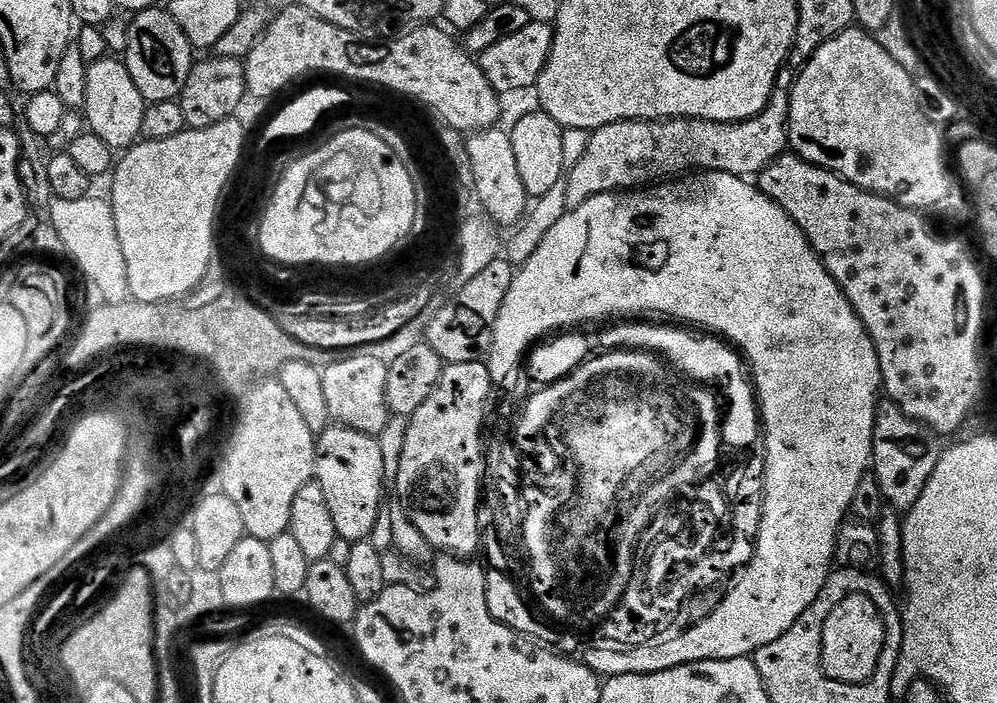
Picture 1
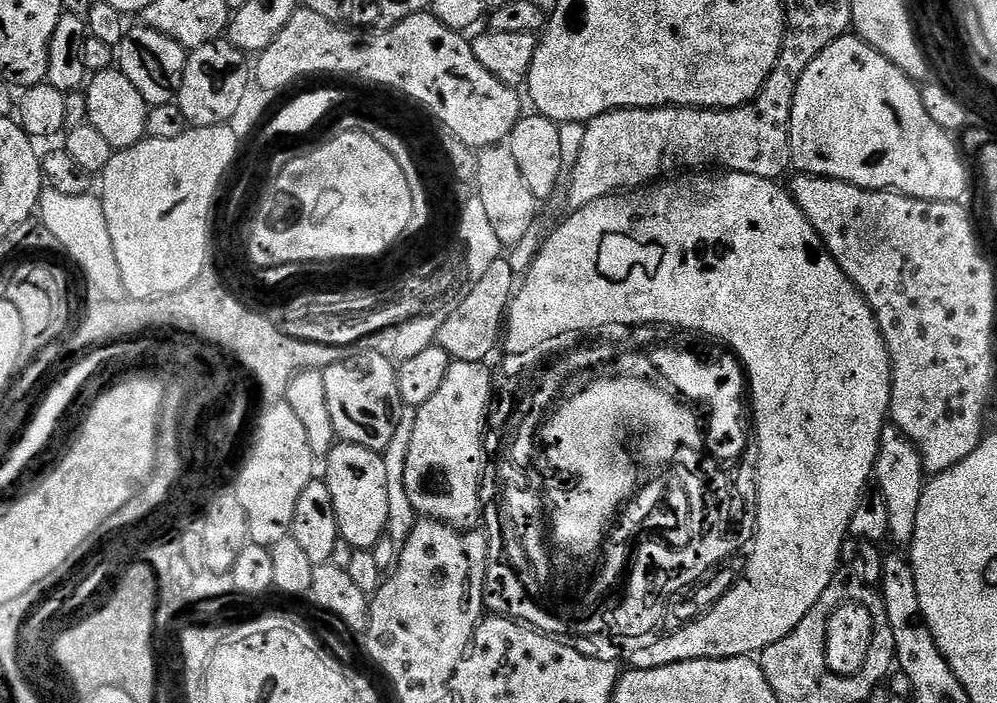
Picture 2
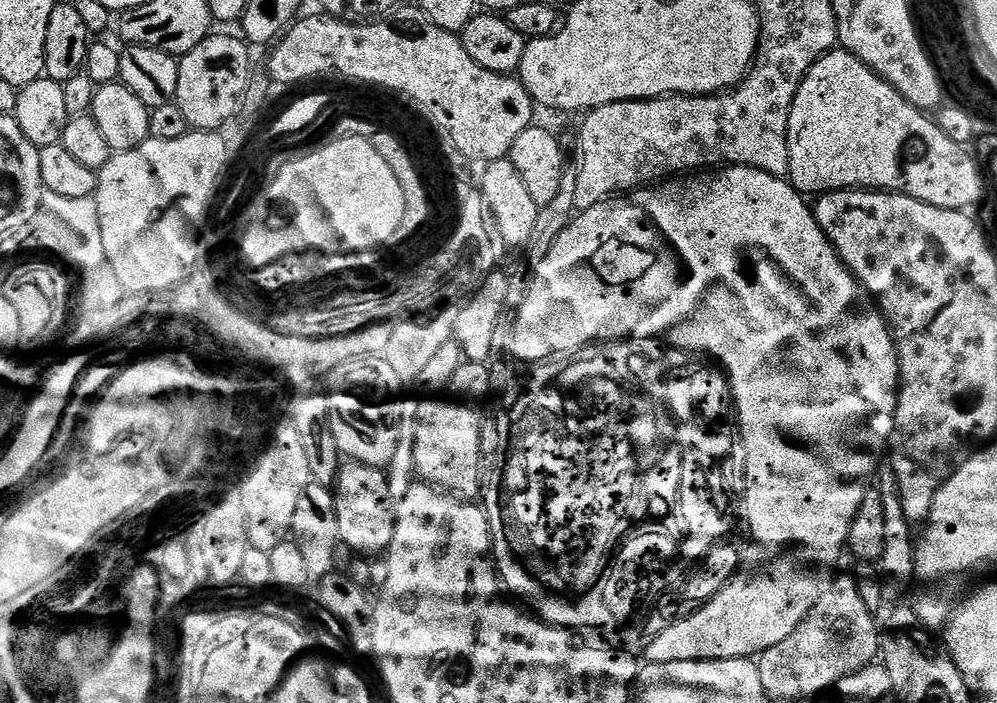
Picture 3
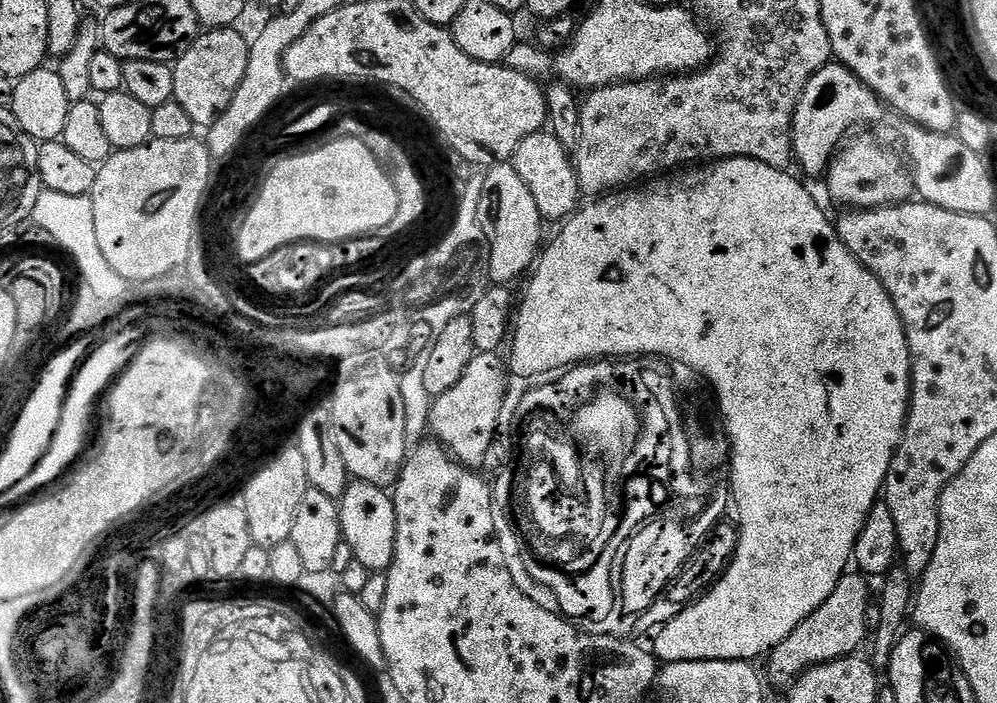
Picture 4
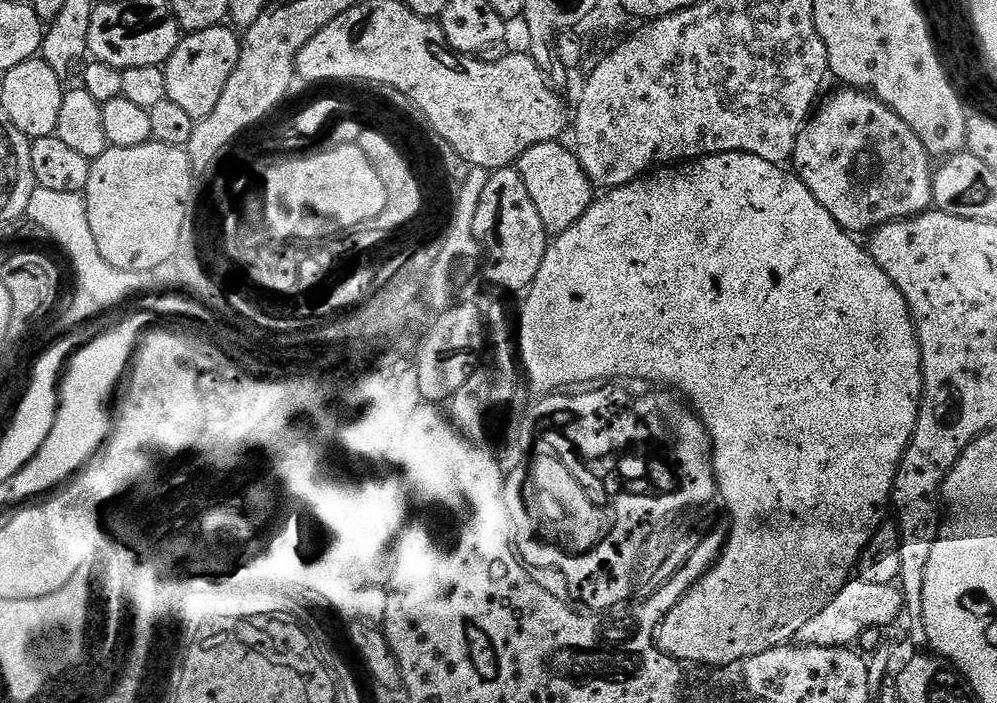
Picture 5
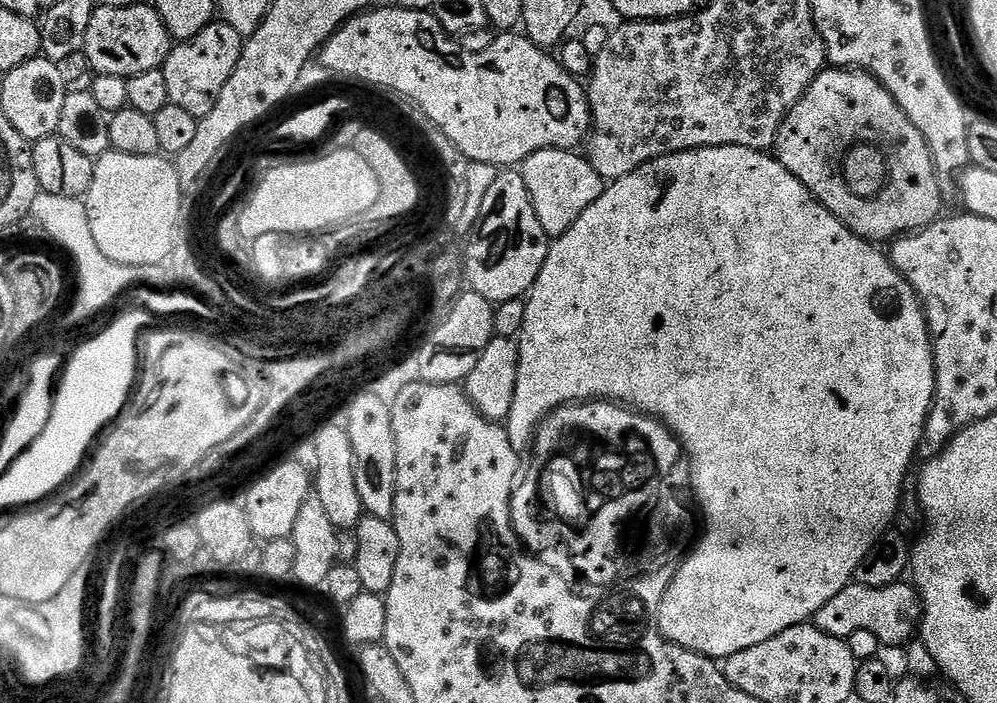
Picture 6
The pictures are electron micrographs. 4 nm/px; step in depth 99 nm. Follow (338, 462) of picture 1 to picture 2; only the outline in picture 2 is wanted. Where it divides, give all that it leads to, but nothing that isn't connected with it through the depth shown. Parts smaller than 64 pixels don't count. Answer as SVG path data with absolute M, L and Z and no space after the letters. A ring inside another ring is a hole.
M337 442L329 450L326 479L330 498L334 498L334 518L338 518L340 538L354 549L372 549L387 533L389 495L386 462L383 455L366 446Z

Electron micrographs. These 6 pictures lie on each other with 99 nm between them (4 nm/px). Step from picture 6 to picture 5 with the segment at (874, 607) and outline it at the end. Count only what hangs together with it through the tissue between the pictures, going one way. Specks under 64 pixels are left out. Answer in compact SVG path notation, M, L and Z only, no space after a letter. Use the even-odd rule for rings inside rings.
M853 578L798 630L795 643L806 646L830 646L831 648L846 648L855 645L856 640L864 630L870 627L887 629L887 624L892 624L900 616L900 611L904 608L904 596L897 589L895 583L888 585L878 585Z

